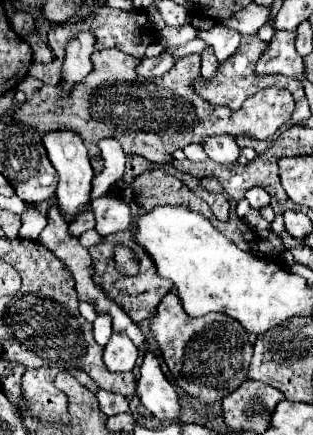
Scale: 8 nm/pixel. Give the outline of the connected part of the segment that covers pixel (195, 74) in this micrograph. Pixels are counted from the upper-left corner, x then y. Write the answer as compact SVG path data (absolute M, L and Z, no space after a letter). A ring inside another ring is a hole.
M95 50L91 56L93 62L93 70L87 74L87 78L83 78L81 84L75 86L75 90L71 94L61 92L57 86L47 86L43 82L33 80L31 76L27 76L17 90L23 90L27 94L27 102L17 108L17 122L29 124L39 132L55 132L55 130L71 130L75 134L79 134L83 138L85 148L89 150L89 160L91 166L95 170L95 174L99 174L103 170L103 160L101 160L101 152L97 148L97 142L105 136L115 138L125 154L139 154L145 156L147 160L153 162L167 162L171 152L175 148L185 148L193 142L203 144L209 136L217 136L217 134L249 134L255 136L259 140L269 140L277 134L277 130L283 128L283 124L287 124L291 120L291 114L295 110L295 100L291 96L291 92L283 90L283 88L265 88L259 90L257 94L253 94L241 110L233 112L231 108L225 106L211 106L205 98L197 96L191 88L193 84L199 80L199 68L201 68L201 54L189 54L181 60L175 62L175 66L159 76L159 78L141 78L141 76L133 76L133 68L137 68L141 64L141 58L133 58L129 54L123 54L119 50Z

